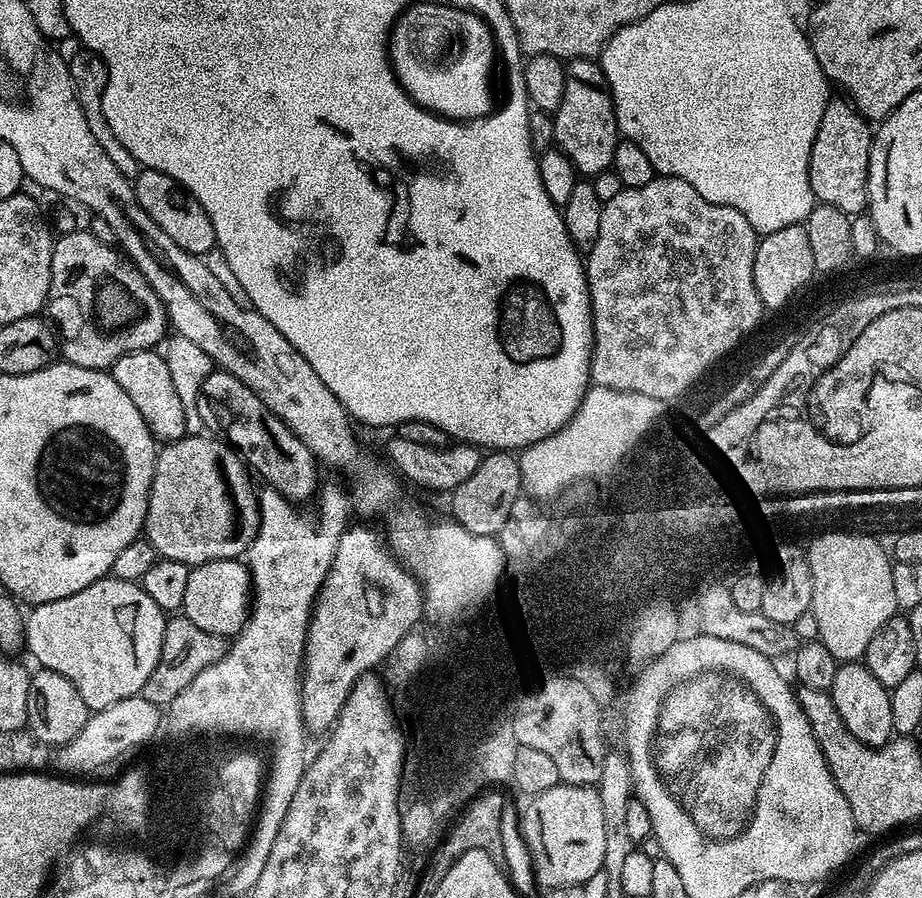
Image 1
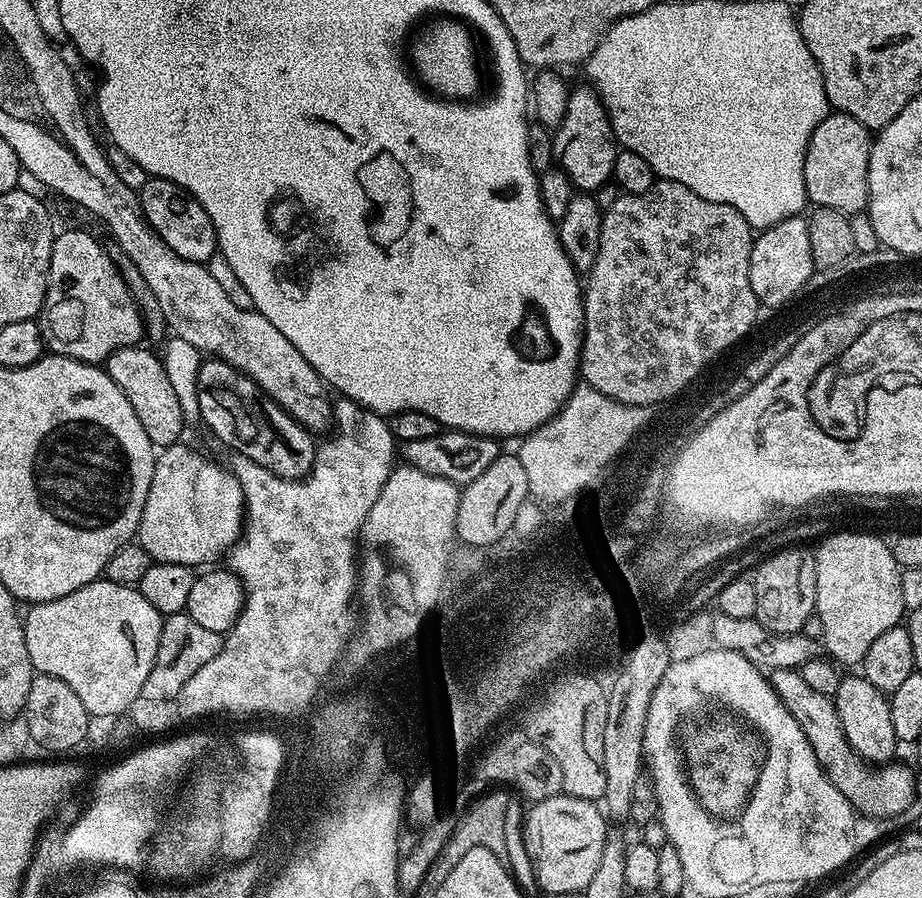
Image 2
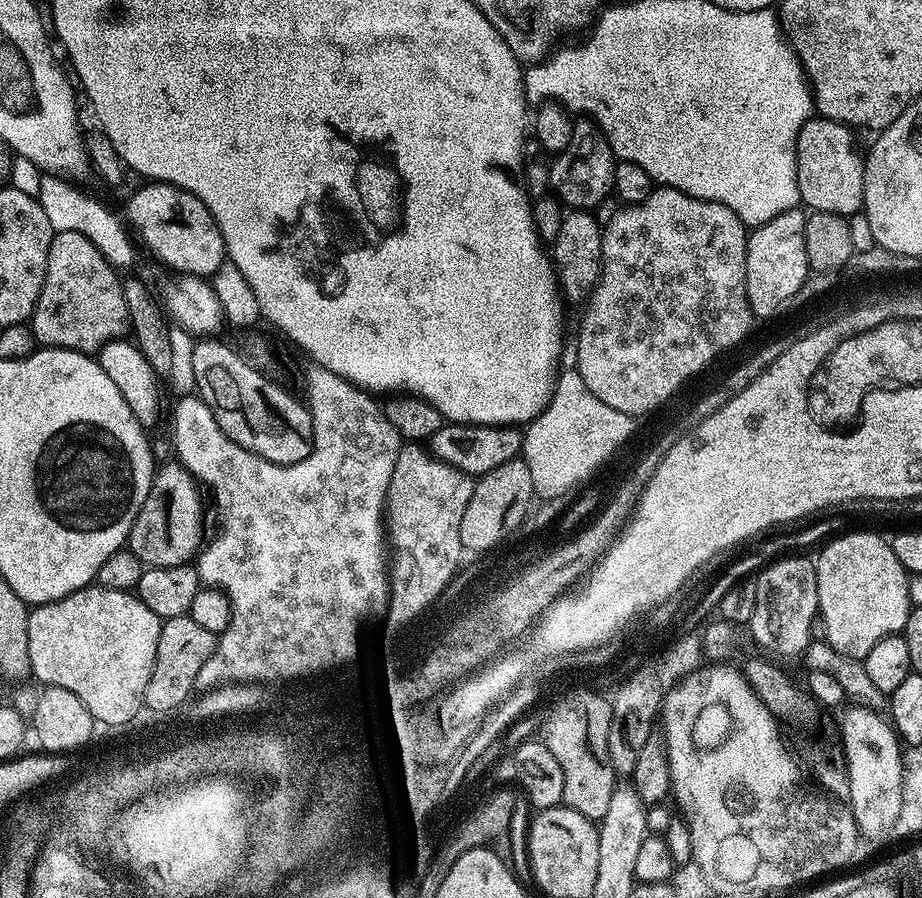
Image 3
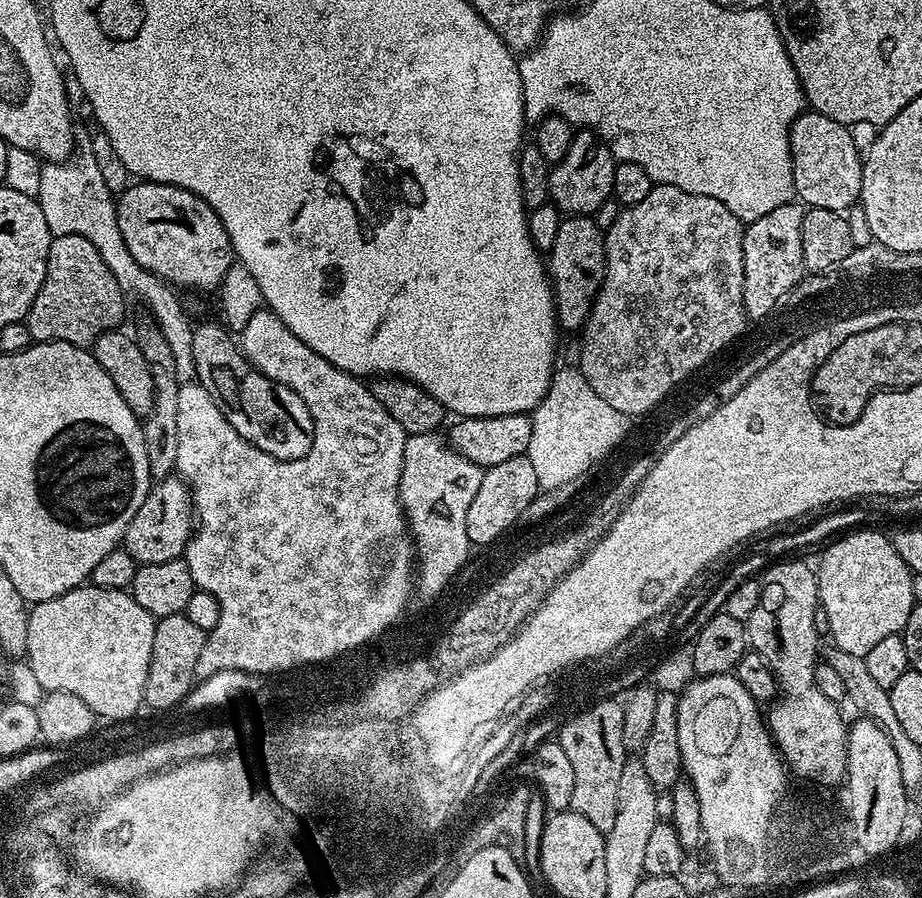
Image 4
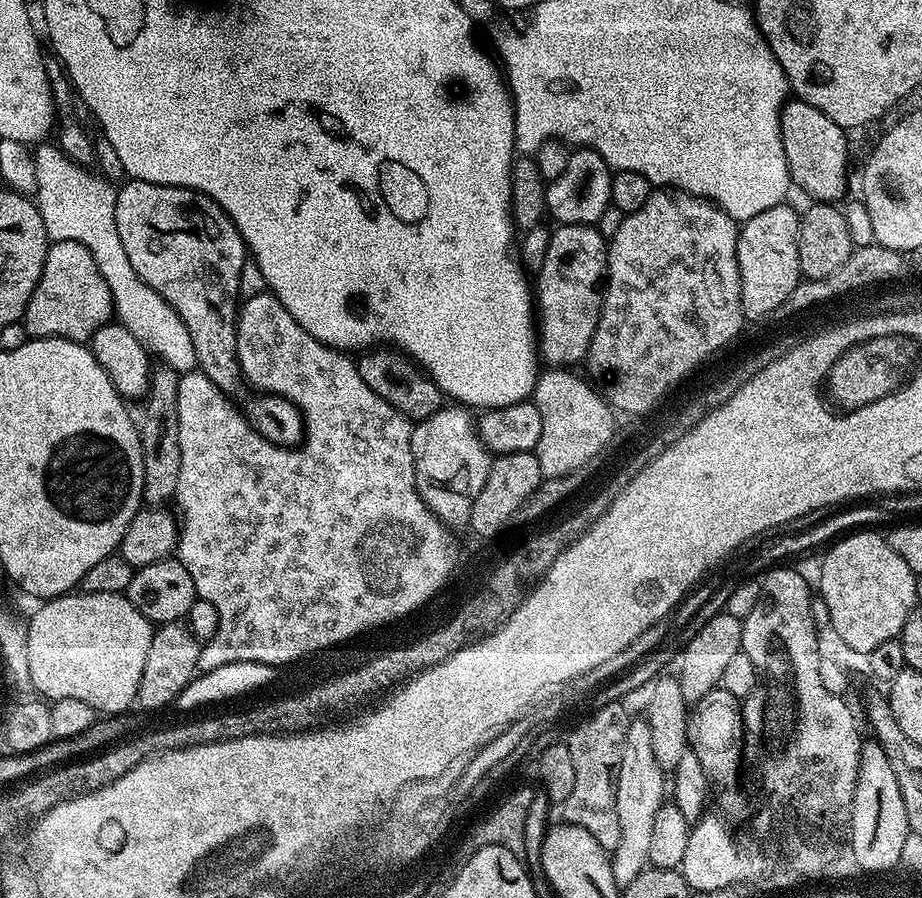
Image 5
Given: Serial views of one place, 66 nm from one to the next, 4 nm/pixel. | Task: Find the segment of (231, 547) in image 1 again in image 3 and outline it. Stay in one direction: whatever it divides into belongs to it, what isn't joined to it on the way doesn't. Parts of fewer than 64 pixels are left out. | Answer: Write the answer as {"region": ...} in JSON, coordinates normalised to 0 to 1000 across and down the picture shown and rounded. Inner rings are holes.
{"region":[[[185,516],[178,517],[175,521],[172,518],[168,522],[163,550],[158,550],[158,559],[154,559],[154,568],[150,568],[150,577],[145,577],[143,594],[139,597],[137,607],[139,614],[146,617],[162,633],[202,628],[215,615],[213,588],[208,585],[210,531],[198,517]]]}

